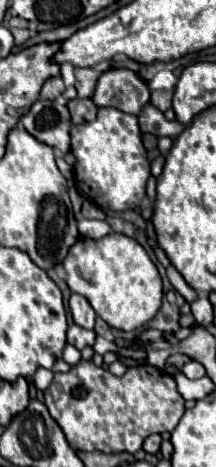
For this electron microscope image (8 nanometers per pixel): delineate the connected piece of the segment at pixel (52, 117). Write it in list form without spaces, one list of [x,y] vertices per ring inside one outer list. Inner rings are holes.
[[[38,100],[26,116],[22,116],[22,126],[38,142],[58,148],[62,154],[70,152],[70,112],[66,106],[52,100]]]

